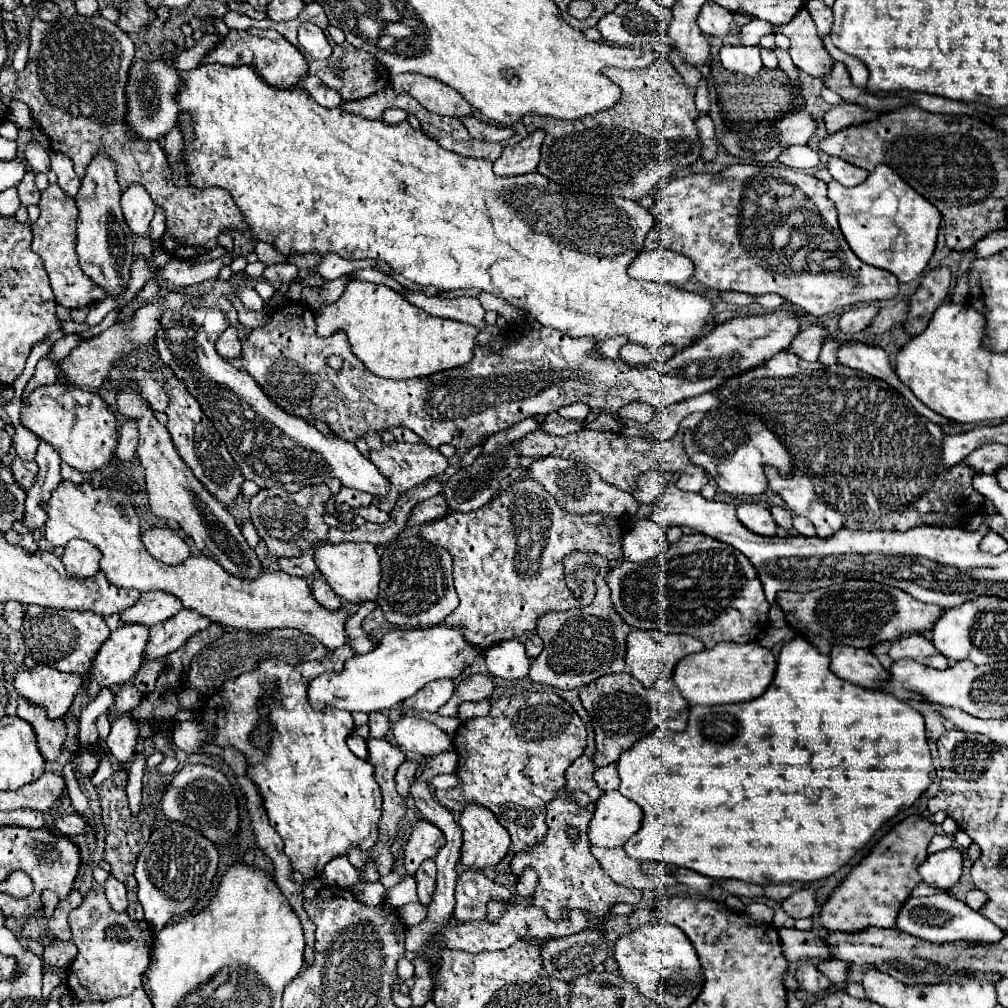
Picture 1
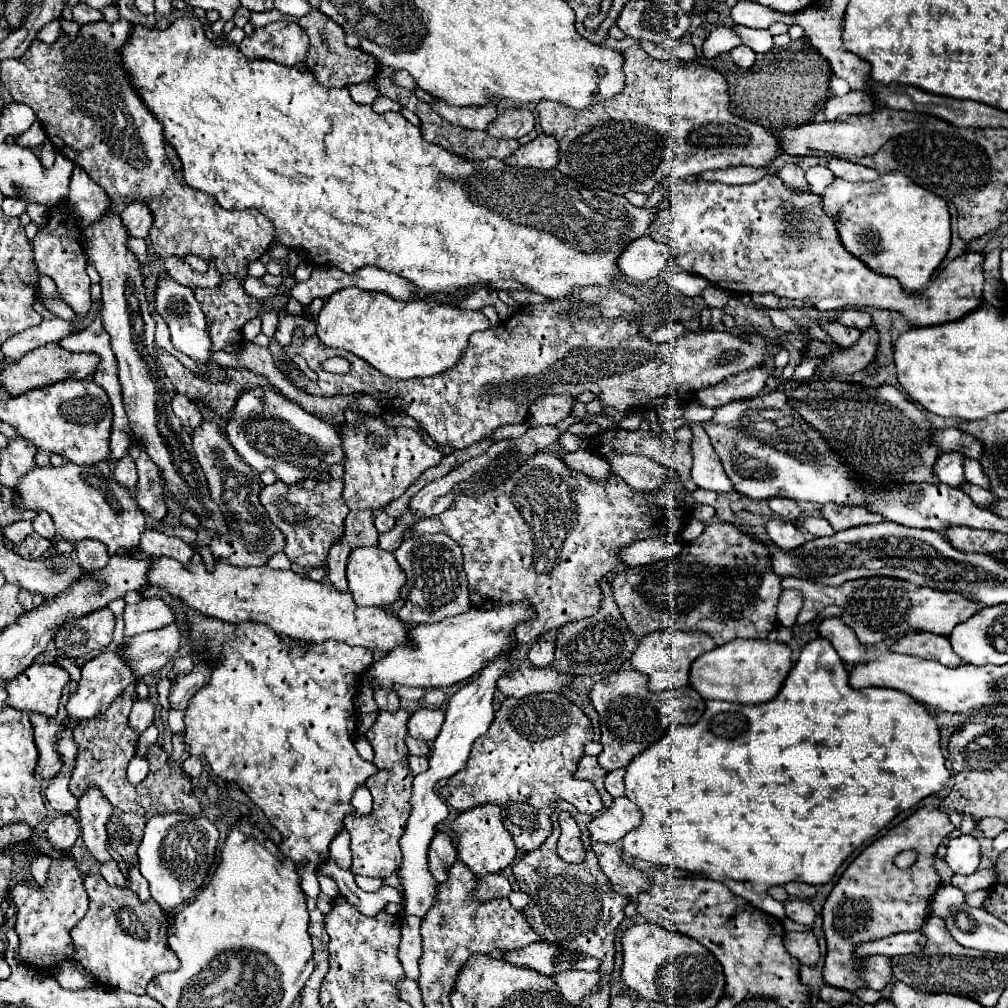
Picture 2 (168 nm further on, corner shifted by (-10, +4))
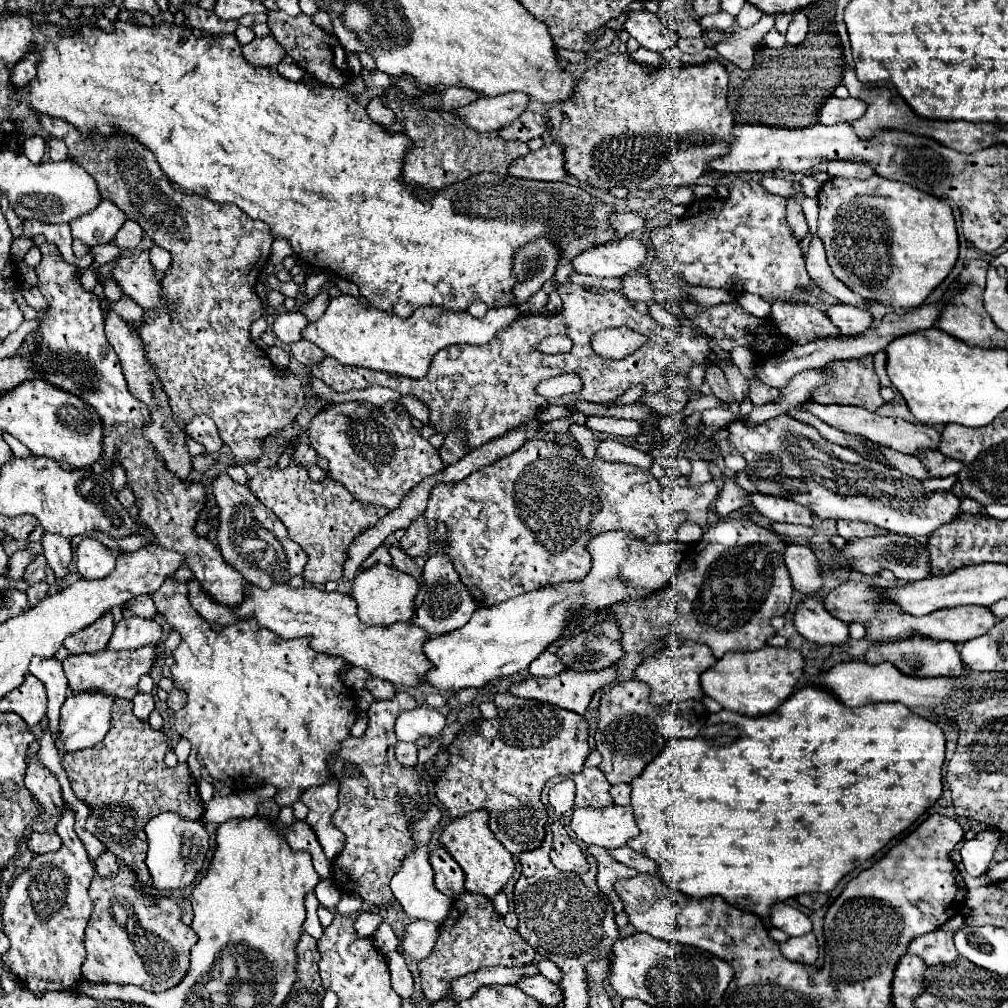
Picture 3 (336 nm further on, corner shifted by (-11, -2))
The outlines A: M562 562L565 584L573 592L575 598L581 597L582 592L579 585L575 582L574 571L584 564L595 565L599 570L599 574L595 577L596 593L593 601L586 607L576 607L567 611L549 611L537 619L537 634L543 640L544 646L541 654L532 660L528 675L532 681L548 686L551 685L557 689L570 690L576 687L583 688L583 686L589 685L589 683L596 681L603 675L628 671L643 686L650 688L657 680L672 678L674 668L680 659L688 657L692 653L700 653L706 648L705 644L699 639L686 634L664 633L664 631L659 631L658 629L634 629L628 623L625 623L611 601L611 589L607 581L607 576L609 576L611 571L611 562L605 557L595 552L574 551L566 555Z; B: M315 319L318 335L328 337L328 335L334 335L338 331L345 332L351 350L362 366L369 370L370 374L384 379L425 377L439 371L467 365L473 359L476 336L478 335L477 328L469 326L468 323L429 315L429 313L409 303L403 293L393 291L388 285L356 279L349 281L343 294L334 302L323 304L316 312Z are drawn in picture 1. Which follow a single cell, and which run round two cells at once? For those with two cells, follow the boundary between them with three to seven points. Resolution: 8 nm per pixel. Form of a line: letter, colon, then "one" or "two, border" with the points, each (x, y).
A: two, border (632, 628), (625, 637), (624, 662), (627, 670)
B: one

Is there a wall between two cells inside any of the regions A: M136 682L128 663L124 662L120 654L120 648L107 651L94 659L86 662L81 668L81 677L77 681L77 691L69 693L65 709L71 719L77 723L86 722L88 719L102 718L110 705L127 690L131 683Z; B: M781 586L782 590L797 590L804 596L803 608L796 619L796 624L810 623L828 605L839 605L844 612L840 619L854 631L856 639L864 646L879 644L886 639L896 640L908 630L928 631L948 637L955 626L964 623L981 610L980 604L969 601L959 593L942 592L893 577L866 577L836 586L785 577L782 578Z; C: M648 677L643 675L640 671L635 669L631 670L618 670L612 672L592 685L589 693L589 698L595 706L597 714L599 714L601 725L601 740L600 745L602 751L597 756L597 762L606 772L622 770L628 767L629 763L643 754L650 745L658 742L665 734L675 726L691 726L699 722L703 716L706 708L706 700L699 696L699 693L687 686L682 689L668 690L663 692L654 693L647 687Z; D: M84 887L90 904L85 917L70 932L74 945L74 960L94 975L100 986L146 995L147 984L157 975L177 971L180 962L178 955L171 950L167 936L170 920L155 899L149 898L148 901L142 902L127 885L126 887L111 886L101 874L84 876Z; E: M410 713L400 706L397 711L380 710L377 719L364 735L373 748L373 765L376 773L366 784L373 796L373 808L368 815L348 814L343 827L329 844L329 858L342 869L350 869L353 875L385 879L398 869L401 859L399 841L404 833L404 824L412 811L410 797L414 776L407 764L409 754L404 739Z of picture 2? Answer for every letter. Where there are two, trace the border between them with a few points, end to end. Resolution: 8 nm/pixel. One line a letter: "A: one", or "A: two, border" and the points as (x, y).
A: one
B: one
C: one
D: one
E: two, border (344, 827), (349, 834), (350, 868)

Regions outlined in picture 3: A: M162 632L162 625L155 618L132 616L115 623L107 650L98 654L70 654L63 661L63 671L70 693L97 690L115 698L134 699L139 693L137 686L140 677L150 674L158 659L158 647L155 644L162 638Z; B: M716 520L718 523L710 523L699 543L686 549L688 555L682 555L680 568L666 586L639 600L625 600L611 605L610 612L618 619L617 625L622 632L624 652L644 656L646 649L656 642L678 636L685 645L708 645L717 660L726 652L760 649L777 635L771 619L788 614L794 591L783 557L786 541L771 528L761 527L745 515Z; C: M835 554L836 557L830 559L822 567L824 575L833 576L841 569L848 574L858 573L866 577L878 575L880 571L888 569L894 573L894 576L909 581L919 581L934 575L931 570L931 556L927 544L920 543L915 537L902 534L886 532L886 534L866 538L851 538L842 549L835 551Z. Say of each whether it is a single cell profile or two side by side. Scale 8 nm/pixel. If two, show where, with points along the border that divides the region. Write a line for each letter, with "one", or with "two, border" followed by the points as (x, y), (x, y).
A: two, border (154, 644), (144, 644), (134, 649), (107, 650)
B: one
C: one

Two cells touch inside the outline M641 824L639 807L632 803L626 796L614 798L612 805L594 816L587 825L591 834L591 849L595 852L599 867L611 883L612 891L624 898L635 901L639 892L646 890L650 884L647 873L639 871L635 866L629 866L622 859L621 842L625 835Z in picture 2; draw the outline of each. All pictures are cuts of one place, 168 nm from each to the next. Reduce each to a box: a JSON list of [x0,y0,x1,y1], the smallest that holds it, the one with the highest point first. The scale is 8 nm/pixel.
[[587,796,641,844],[591,842,650,901]]

